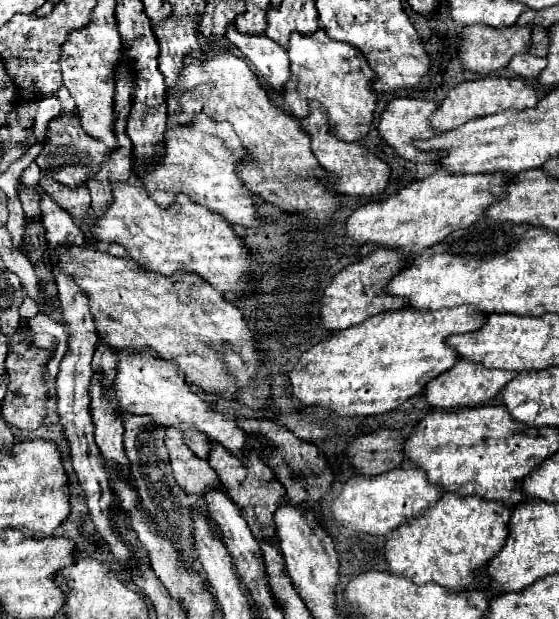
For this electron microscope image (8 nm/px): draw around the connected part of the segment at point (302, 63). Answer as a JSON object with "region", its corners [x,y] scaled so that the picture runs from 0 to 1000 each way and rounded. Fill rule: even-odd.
{"region":[[[569,45],[558,55],[522,52],[512,84],[522,120],[501,149],[508,171],[530,191],[544,191],[551,184],[551,162],[569,162],[583,174],[583,191],[601,223],[612,223],[615,229],[637,229],[658,216],[662,197],[669,191],[673,152],[658,139],[665,129],[665,110],[651,97],[648,84],[630,78],[630,71],[587,61],[580,45]]]}

